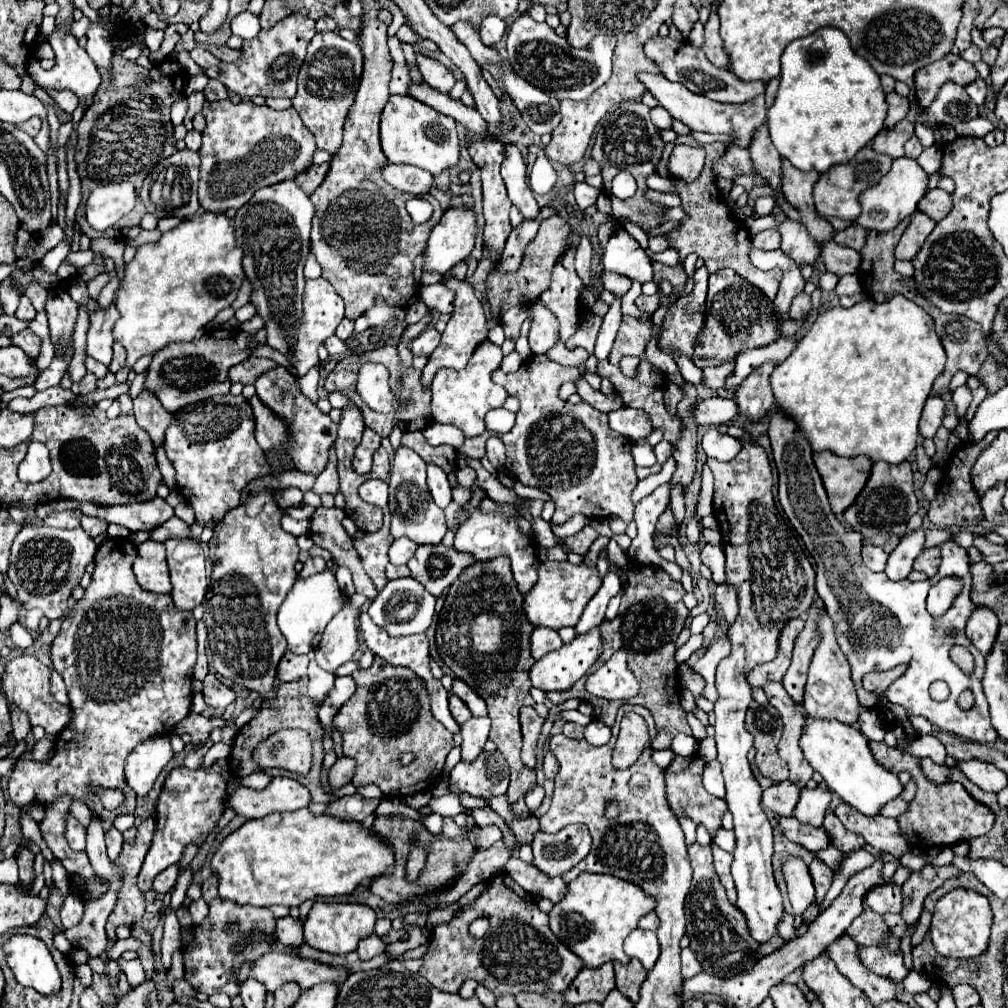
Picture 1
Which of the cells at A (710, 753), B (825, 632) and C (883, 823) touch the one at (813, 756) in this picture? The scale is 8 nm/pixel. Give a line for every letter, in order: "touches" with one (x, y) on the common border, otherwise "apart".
A: apart
B: touches (829, 719)
C: touches (859, 812)

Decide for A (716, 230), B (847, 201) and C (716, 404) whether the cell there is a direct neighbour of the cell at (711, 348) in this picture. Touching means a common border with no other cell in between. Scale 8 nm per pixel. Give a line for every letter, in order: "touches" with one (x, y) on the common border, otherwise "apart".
A: touches (744, 279)
B: apart
C: apart

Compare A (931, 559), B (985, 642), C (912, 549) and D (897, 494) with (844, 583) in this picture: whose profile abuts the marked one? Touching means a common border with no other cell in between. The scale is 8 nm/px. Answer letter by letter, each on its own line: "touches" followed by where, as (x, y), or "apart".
A: touches (939, 564)
B: touches (968, 637)
C: touches (893, 580)
D: touches (851, 528)

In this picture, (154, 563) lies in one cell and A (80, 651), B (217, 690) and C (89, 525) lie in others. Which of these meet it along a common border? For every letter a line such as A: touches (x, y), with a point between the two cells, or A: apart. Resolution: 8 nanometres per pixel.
A: touches (138, 582)
B: apart
C: apart

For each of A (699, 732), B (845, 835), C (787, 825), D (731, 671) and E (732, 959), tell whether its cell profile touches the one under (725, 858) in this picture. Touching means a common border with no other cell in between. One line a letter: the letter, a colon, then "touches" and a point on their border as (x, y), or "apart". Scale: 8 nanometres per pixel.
A: apart
B: apart
C: apart
D: touches (733, 880)
E: touches (719, 878)

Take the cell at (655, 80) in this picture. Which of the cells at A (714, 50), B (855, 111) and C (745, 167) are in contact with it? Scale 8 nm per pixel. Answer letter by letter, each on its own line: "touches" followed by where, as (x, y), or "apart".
A: apart
B: touches (766, 116)
C: touches (739, 146)

